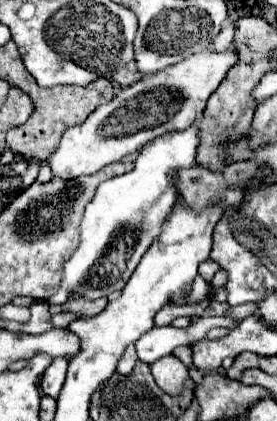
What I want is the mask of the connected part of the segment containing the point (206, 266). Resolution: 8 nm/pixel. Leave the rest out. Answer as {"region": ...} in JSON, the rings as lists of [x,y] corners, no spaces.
{"region":[[[205,260],[205,262],[201,262],[199,264],[199,276],[209,284],[211,282],[211,278],[213,278],[213,274],[219,270],[219,264],[215,264],[213,260]]]}

